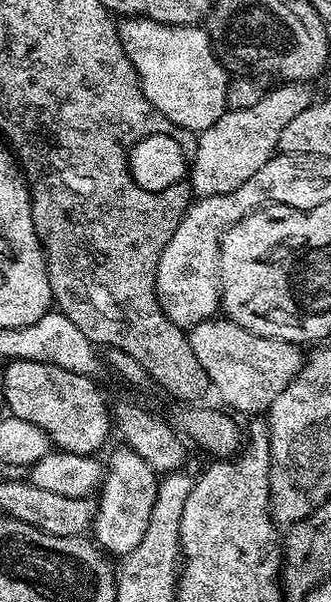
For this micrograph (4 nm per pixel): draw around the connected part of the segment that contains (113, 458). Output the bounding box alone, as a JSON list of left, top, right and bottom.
[92,448,160,559]

